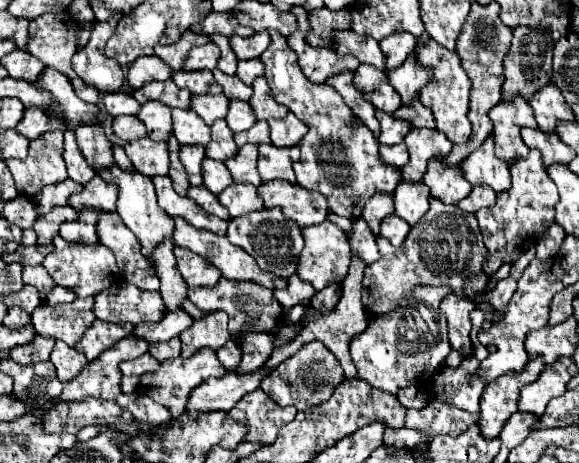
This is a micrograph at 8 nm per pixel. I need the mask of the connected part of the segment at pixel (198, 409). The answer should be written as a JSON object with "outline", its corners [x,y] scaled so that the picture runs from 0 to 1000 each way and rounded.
{"outline":[[[451,797],[427,810],[392,806],[385,819],[358,819],[358,827],[347,827],[326,849],[320,892],[337,905],[364,888],[396,888],[427,849],[447,840],[458,810],[461,806]]]}

